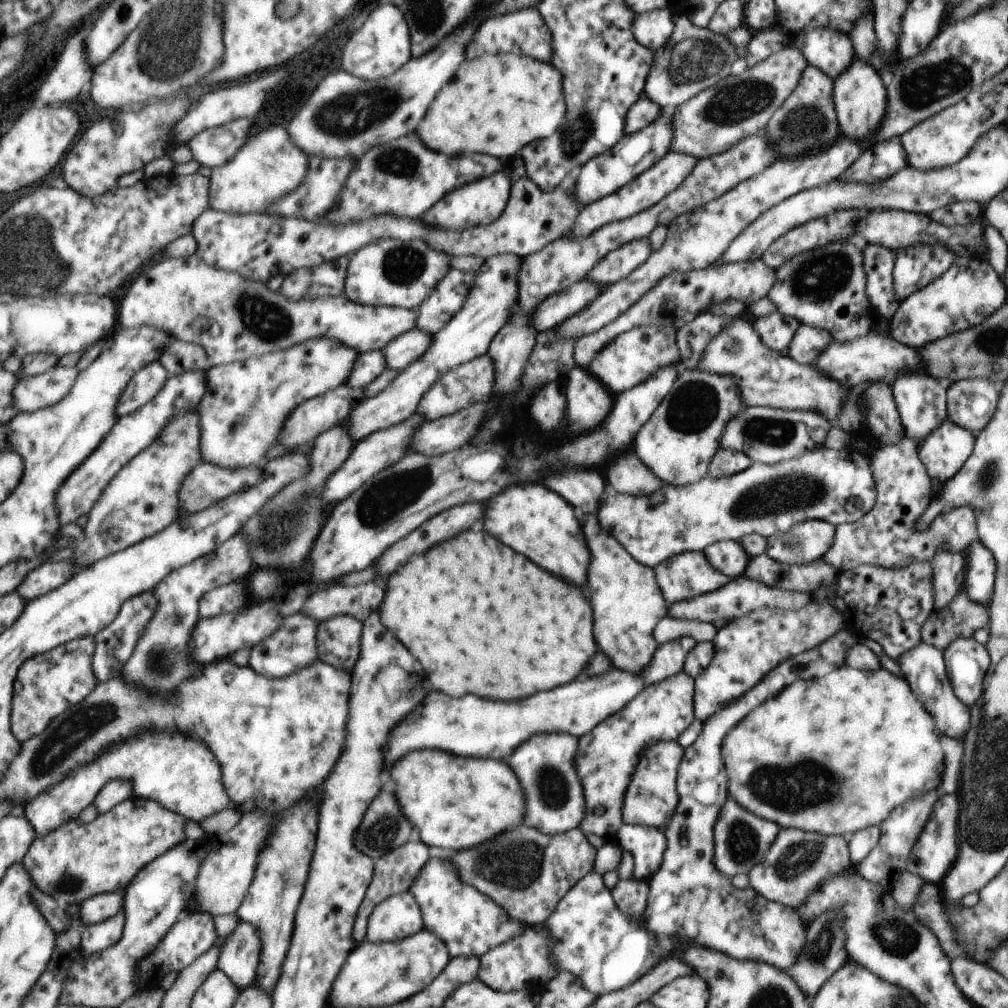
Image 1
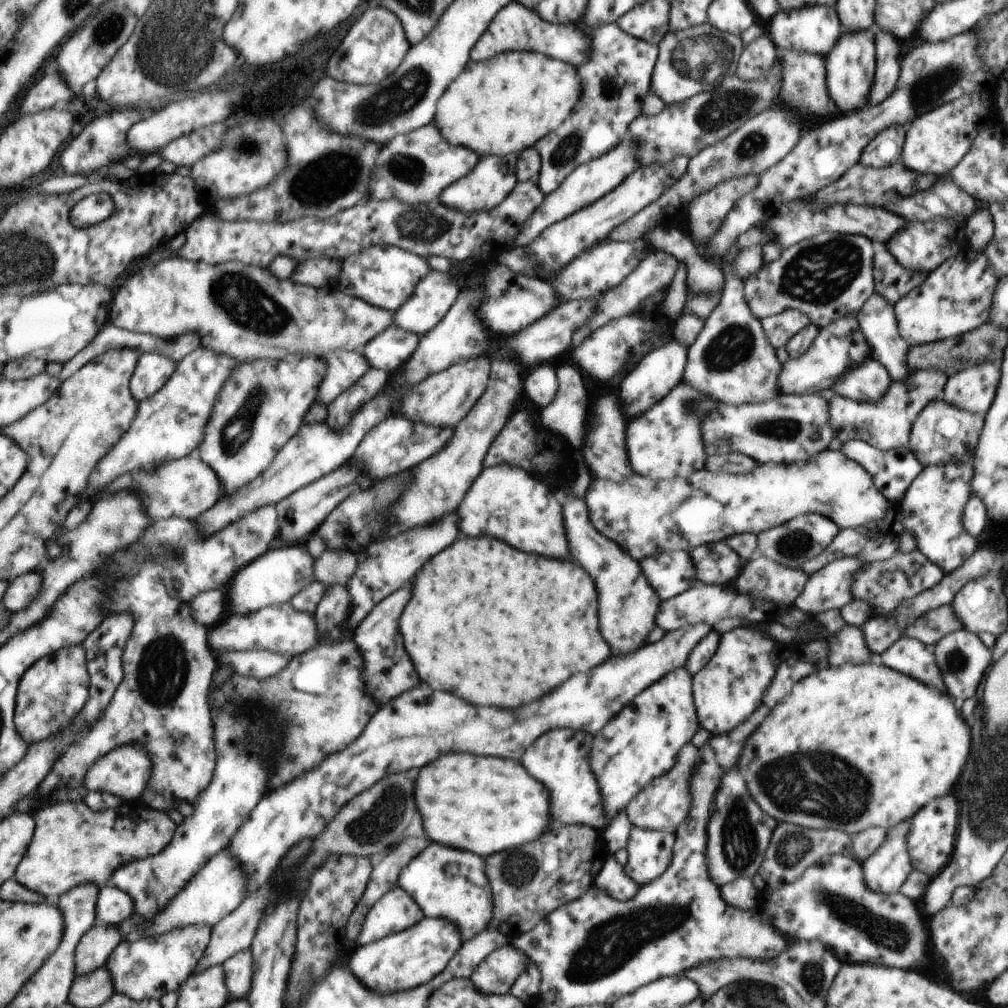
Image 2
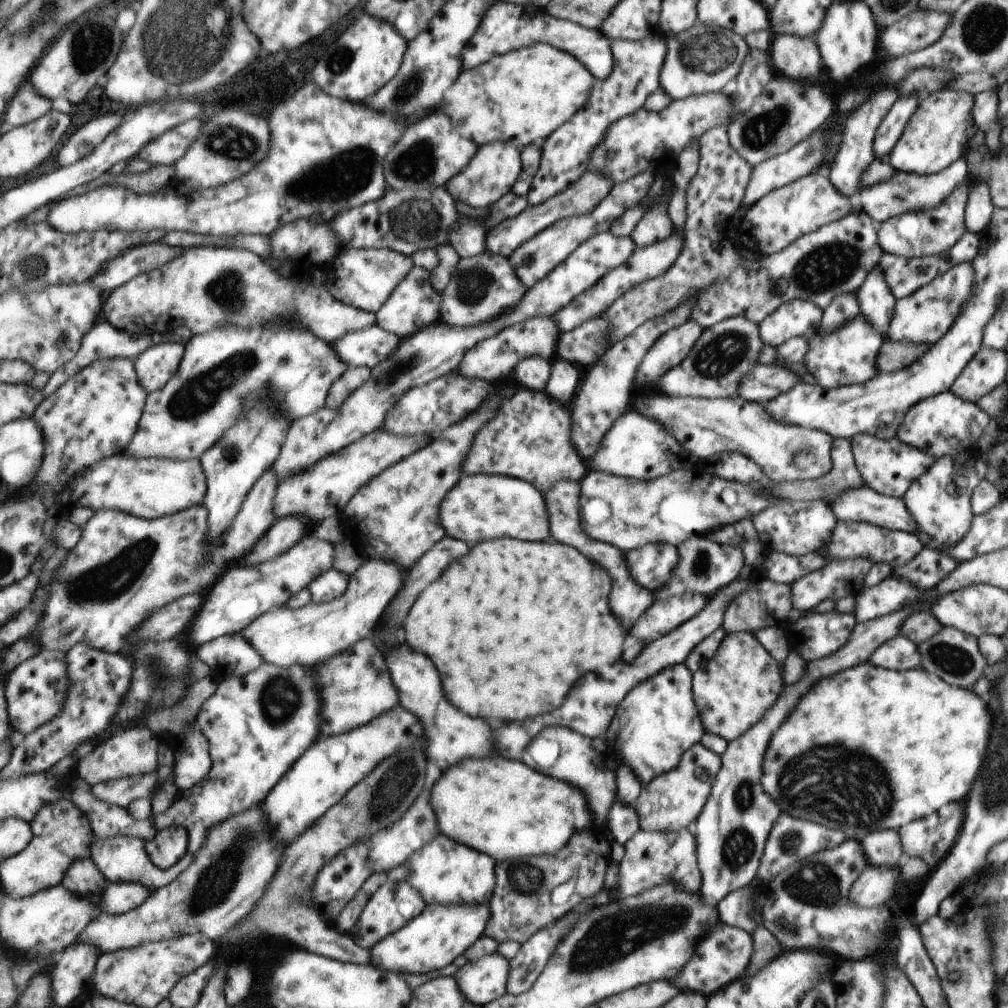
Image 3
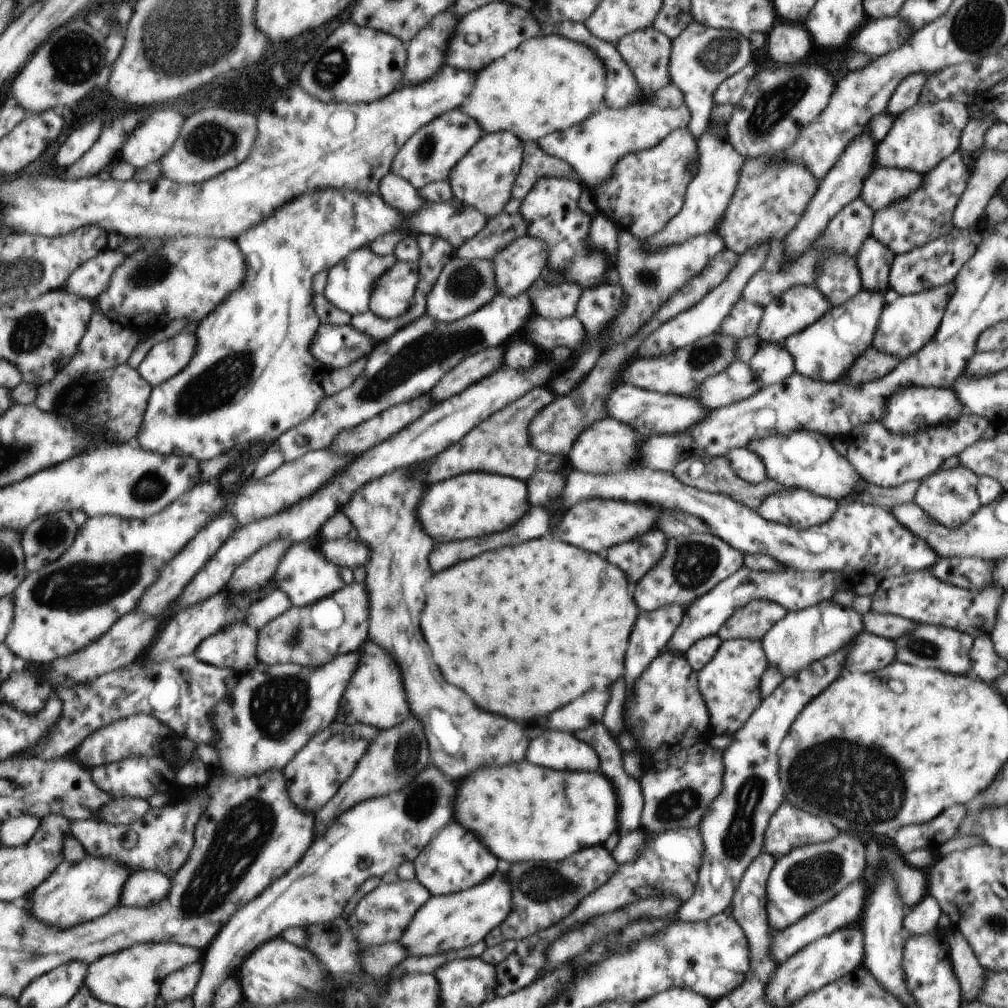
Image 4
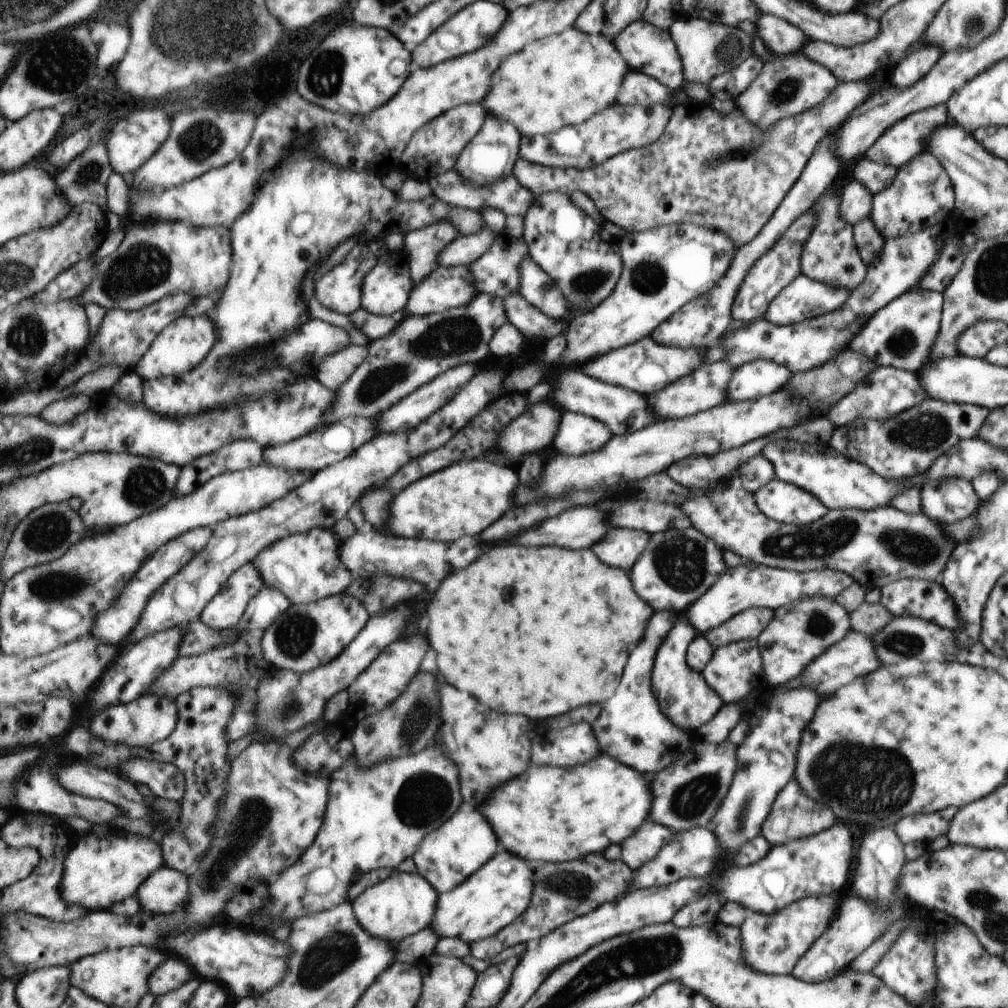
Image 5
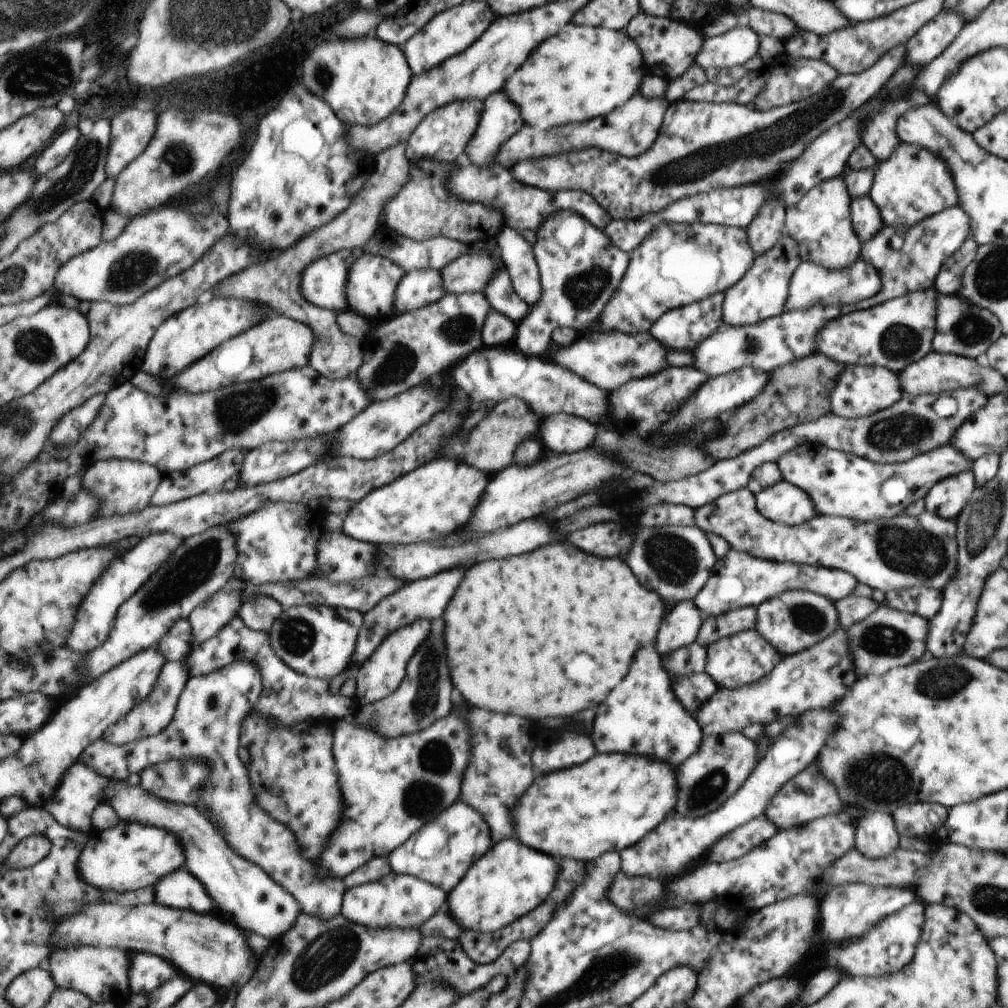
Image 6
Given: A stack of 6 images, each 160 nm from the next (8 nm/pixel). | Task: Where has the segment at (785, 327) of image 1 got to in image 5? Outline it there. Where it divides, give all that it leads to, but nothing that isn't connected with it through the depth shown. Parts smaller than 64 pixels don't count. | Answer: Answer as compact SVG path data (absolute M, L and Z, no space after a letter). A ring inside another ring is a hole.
M799 273L787 286L779 290L775 298L767 305L762 317L773 324L798 323L837 310L845 302L850 292L839 287L830 287Z

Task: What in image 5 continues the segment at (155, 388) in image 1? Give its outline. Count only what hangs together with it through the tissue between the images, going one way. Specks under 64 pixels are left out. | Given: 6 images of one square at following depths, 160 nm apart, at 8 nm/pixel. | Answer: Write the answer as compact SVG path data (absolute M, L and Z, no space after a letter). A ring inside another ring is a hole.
M208 315L195 318L190 316L178 318L155 339L152 347L134 370L145 381L161 377L181 377L182 374L190 373L197 369L209 356L215 342L217 342L217 332L218 328L215 328L213 320Z

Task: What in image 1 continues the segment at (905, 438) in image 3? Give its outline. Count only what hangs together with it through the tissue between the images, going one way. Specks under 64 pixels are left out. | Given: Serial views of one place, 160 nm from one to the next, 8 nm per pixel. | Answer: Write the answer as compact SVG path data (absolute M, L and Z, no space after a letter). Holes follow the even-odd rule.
M948 419L918 446L918 458L930 476L931 484L950 480L969 458L974 437Z

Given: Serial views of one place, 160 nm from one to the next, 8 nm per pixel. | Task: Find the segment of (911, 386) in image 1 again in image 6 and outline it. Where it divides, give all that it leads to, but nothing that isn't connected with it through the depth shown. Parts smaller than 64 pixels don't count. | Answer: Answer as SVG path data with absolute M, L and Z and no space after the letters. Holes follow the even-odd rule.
M868 196L850 200L849 216L860 243L870 241L882 229L881 214Z

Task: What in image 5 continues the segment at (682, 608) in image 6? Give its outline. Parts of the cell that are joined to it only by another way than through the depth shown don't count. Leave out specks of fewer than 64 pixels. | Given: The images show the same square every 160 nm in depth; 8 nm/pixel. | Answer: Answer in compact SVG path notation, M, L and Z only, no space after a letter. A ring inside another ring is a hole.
M678 614L677 620L671 627L661 648L658 649L654 658L654 668L651 674L651 686L653 694L659 702L661 712L677 727L688 735L695 735L697 728L713 718L713 715L722 705L722 699L702 677L702 674L693 671L686 663L686 649L690 642L698 636L689 620L682 614Z

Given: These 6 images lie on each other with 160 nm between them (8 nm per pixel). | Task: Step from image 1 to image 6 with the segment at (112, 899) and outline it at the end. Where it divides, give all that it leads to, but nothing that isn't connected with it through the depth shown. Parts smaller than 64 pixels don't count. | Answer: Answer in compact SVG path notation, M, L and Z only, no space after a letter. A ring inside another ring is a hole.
M175 870L175 874L167 874L165 882L159 882L155 892L157 902L165 902L165 906L195 910L199 914L211 912L211 904L215 904L199 878L187 870Z

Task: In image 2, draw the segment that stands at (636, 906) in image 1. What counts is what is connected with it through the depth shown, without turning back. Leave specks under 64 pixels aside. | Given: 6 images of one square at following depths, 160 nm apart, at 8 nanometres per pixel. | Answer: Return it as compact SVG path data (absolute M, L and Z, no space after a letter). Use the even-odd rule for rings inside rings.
M613 856L607 858L606 864L599 870L595 884L607 896L619 901L630 901L640 889Z

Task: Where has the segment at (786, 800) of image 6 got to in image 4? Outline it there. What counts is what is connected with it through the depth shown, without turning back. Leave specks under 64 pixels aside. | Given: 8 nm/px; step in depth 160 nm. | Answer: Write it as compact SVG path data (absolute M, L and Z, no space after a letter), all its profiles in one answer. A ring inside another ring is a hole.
M784 801L779 806L779 814L771 818L771 826L766 828L767 854L774 860L786 857L799 846L828 842L838 837L837 830L827 822L827 818L819 820L817 816L809 816Z

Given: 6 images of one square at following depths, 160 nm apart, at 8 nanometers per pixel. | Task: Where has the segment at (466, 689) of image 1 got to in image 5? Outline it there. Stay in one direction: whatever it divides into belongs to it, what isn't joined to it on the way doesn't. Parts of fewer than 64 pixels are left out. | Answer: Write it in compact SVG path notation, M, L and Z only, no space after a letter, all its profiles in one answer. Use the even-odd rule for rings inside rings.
M505 544L505 546L487 550L485 554L475 558L469 566L445 576L439 582L439 588L431 594L431 602L427 602L425 614L429 620L427 634L431 634L431 648L435 650L435 654L439 654L439 674L443 674L447 684L455 686L457 690L465 690L473 698L479 698L479 702L483 702L483 706L487 706L491 710L499 710L499 714L503 714L503 712L505 714L523 714L531 720L537 720L537 718L543 720L543 718L565 714L583 704L601 704L613 696L613 692L619 684L623 664L625 664L631 648L635 648L633 644L639 642L645 622L651 617L651 606L647 602L643 602L642 598L635 596L635 592L629 584L629 578L623 570L607 568L605 564L601 564L595 558L595 554L591 550L577 552L577 550L563 550L557 546L525 548L525 546Z

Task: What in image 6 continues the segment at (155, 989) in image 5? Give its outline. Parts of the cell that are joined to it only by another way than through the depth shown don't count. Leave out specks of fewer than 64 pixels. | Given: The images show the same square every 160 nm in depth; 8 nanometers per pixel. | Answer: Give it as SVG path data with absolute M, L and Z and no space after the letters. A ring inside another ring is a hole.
M133 953L130 985L136 994L150 995L155 989L177 976L177 970L167 960L155 954Z

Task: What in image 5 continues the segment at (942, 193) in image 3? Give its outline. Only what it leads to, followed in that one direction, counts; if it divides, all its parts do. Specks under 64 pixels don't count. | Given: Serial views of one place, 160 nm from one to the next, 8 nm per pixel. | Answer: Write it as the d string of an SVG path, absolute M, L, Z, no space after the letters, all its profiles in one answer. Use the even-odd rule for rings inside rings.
M861 156L854 162L850 176L862 184L872 195L884 191L893 182L897 174L898 168L871 162L865 156Z

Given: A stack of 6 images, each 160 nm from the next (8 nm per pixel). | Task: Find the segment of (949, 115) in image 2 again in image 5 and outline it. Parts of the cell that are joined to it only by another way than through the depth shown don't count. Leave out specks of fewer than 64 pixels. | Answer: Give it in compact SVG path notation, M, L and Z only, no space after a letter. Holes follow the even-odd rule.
M932 106L926 109L915 111L908 114L901 120L894 122L889 129L885 130L881 137L870 146L869 149L863 154L871 162L876 162L882 165L891 165L895 168L899 168L917 157L919 153L923 153L926 150L927 137L941 125L950 121L949 112L946 107Z

